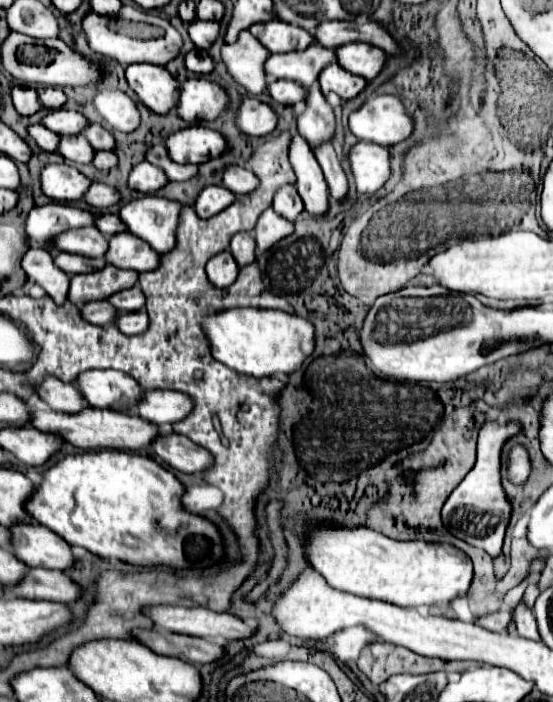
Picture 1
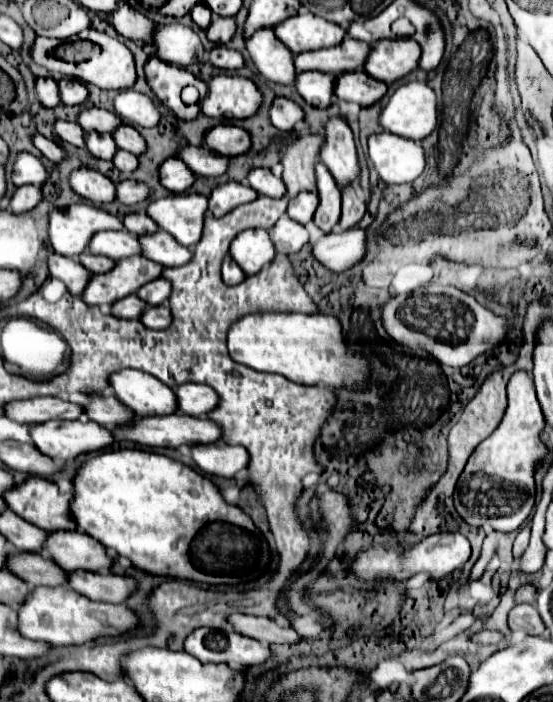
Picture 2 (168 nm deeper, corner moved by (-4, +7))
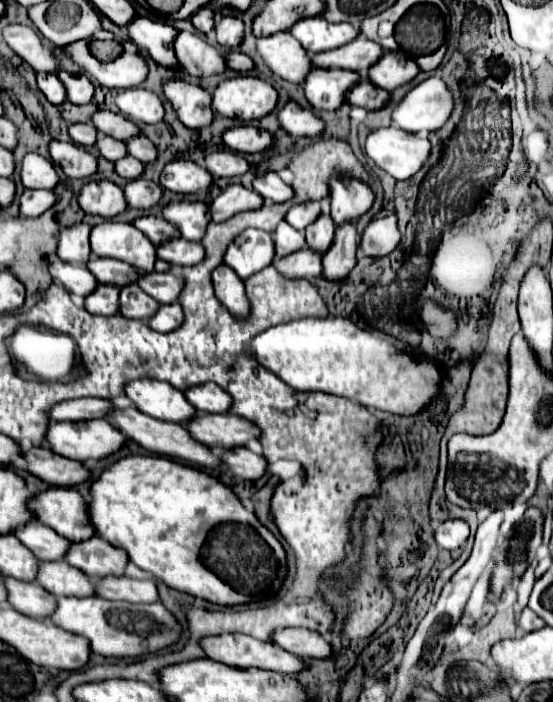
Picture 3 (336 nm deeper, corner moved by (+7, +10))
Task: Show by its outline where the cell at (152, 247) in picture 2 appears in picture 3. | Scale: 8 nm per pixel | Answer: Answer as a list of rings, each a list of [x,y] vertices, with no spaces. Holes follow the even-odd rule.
[[[182,237],[178,239],[170,239],[162,245],[158,245],[156,255],[172,265],[196,265],[204,259],[204,247],[202,243],[194,243],[194,241],[184,241]]]

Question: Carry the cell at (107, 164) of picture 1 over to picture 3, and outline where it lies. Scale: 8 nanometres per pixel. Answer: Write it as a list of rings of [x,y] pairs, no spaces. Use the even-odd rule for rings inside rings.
[[[126,155],[124,159],[116,161],[116,173],[124,179],[138,179],[144,173],[144,163],[136,161],[132,155]]]

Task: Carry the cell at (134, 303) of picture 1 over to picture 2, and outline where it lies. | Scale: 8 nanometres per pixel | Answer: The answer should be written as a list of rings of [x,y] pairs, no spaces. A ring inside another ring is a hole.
[[[157,278],[157,280],[147,282],[143,288],[139,288],[137,296],[149,306],[159,306],[167,302],[169,292],[171,292],[171,284],[165,278]]]

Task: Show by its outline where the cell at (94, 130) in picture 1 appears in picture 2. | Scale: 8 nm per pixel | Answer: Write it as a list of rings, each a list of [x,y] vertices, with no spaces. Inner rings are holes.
[[[129,124],[117,126],[117,128],[113,130],[113,140],[115,140],[117,148],[127,150],[127,152],[131,152],[131,154],[135,154],[135,156],[139,156],[139,154],[145,150],[145,140],[143,140],[141,134],[139,134],[133,126],[129,126]]]

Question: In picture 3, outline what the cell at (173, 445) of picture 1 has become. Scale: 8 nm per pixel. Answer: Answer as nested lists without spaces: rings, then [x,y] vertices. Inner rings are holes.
[[[234,447],[226,451],[222,461],[228,473],[238,475],[242,479],[252,479],[252,481],[260,479],[268,469],[268,461],[264,461],[264,455],[252,453],[248,447]]]

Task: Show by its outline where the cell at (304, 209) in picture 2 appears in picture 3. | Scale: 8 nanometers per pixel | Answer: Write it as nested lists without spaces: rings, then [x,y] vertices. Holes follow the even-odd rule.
[[[308,201],[308,203],[300,203],[300,205],[292,205],[292,209],[286,215],[286,221],[298,229],[300,233],[312,223],[316,221],[316,217],[320,217],[322,207],[318,201]]]

